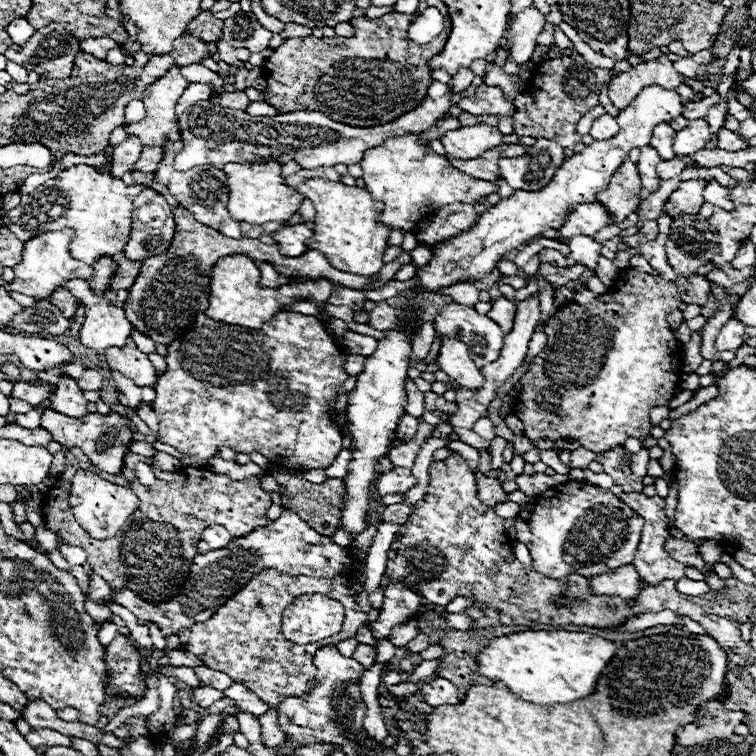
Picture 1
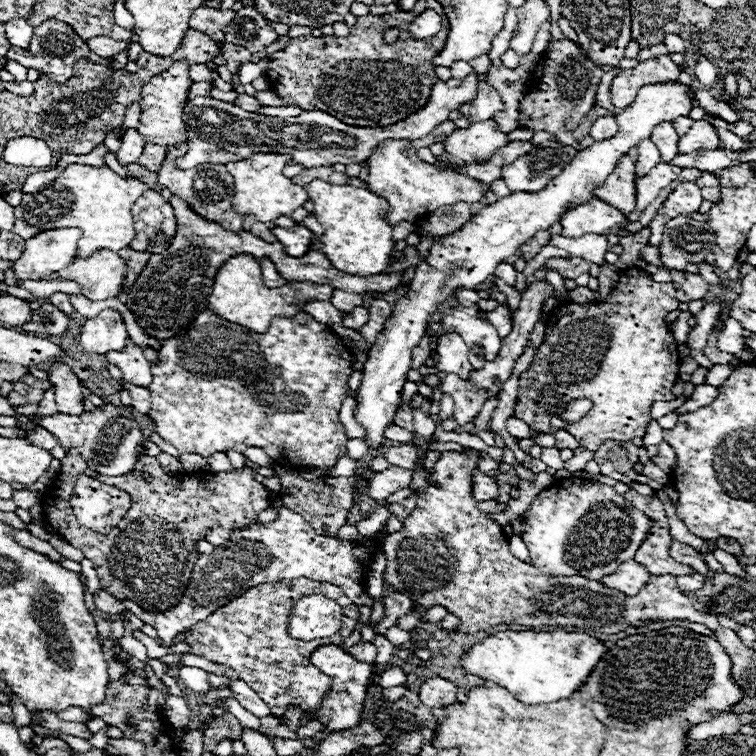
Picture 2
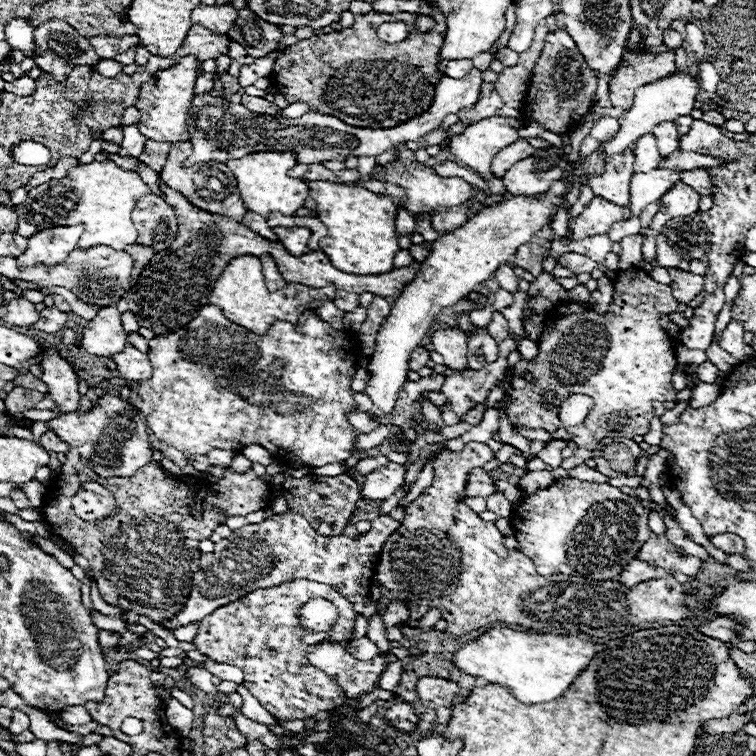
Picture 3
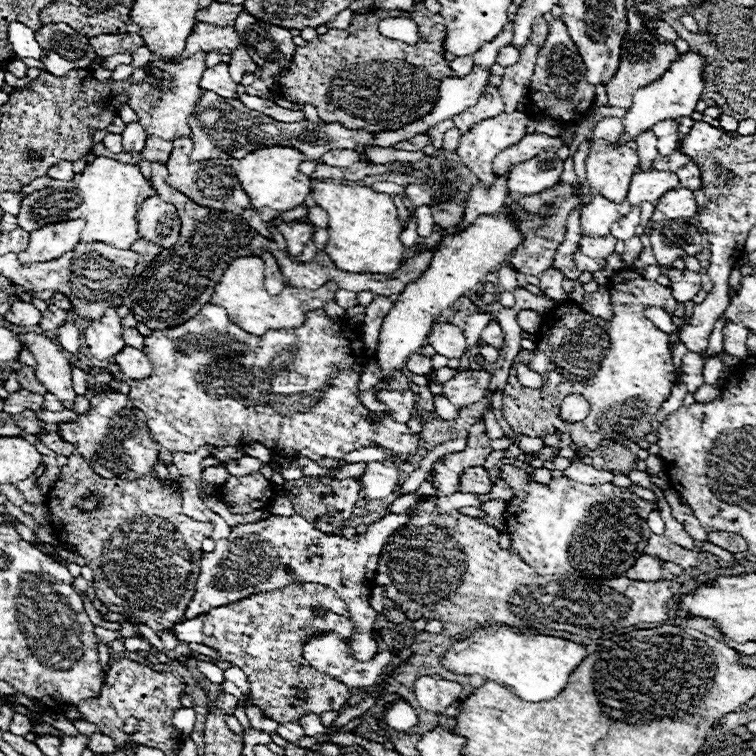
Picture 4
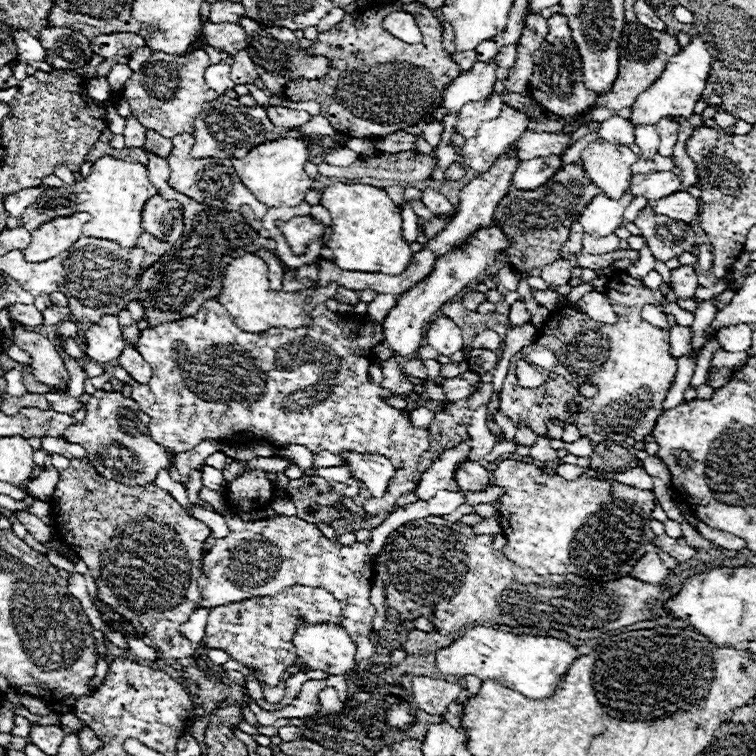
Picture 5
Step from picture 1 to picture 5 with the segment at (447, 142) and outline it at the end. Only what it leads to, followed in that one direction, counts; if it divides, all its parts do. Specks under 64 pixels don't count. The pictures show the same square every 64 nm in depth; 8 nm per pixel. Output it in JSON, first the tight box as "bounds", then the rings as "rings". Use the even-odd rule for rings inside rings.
{"bounds":[460,106,530,174],"rings":[[[504,106],[498,118],[482,122],[478,134],[460,146],[464,164],[476,174],[486,174],[496,158],[526,132],[528,122],[530,118],[524,112]]]}

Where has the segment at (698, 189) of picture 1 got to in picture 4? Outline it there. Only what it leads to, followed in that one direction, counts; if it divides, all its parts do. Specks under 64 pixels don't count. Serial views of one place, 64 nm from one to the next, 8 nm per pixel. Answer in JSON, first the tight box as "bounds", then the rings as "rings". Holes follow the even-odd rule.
{"bounds":[634,188,698,275],"rings":[[[678,188],[678,190],[670,190],[670,194],[664,194],[656,202],[656,210],[654,210],[652,220],[662,222],[666,218],[670,218],[670,220],[692,218],[696,212],[698,212],[698,204],[696,204],[694,192],[688,188]],[[644,247],[638,260],[634,263],[634,270],[640,275],[644,275],[644,268],[649,265],[657,265],[657,261],[654,257],[651,247]]]}

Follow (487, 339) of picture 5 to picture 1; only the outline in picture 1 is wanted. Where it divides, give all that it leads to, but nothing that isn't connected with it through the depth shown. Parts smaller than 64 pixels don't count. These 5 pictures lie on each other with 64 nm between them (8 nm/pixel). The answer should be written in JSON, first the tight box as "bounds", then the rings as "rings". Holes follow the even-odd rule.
{"bounds":[488,296,516,334],"rings":[[[502,296],[496,302],[492,302],[492,308],[488,312],[488,318],[494,318],[502,326],[502,332],[508,334],[510,328],[512,328],[514,314],[516,314],[516,304],[512,300],[508,300],[508,298]]]}

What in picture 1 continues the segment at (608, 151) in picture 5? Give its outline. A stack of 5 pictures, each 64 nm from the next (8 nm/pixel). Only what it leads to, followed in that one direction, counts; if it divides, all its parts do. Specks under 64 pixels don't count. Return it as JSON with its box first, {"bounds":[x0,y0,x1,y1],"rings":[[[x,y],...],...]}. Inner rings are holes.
{"bounds":[596,160,642,222],"rings":[[[626,160],[622,162],[618,174],[614,174],[614,178],[610,180],[610,186],[602,194],[598,194],[596,202],[600,202],[608,210],[612,222],[622,222],[624,218],[628,218],[628,214],[638,210],[640,196],[642,184],[638,168],[634,162]]]}

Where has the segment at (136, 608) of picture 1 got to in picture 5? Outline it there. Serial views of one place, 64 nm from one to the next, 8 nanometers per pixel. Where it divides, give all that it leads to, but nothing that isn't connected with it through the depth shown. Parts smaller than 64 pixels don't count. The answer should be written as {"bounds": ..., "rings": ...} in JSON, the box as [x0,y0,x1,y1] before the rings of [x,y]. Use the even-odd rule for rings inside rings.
{"bounds":[196,490,464,664],"rings":[[[440,490],[428,502],[418,500],[416,504],[394,510],[382,524],[370,530],[372,540],[368,544],[354,542],[352,546],[342,546],[338,540],[326,538],[314,524],[298,516],[276,516],[268,520],[244,522],[236,512],[226,514],[226,524],[230,528],[226,538],[218,538],[214,548],[202,558],[200,602],[196,608],[214,608],[230,602],[240,602],[252,596],[278,594],[288,586],[322,586],[332,590],[334,598],[342,604],[342,626],[356,644],[356,660],[360,664],[368,662],[376,648],[370,640],[374,606],[370,604],[370,588],[374,584],[374,564],[386,544],[386,538],[410,520],[418,520],[430,514],[452,514],[460,504],[464,504],[462,492]]]}

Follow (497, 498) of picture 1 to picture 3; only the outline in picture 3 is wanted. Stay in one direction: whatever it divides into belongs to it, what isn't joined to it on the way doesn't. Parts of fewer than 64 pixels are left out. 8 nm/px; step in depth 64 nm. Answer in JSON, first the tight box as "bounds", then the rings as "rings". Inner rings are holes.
{"bounds":[466,468,496,498],"rings":[[[474,468],[468,474],[468,482],[466,482],[466,494],[468,496],[480,496],[480,498],[488,498],[496,492],[494,480],[488,476],[488,472],[484,472],[482,468]]]}

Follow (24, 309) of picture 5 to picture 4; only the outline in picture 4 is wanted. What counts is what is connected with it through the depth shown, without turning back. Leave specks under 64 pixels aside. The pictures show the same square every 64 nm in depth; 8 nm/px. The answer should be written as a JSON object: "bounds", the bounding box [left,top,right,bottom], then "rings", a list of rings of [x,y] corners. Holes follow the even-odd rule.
{"bounds":[4,302,42,326],"rings":[[[14,302],[10,306],[10,310],[4,314],[4,320],[16,324],[16,326],[36,326],[40,322],[42,314],[36,310],[36,306],[32,302]]]}

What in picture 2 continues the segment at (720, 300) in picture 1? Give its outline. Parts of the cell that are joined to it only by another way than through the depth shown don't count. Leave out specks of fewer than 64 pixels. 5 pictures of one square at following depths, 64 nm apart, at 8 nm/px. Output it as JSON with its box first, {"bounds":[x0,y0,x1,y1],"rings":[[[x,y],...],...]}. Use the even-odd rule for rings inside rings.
{"bounds":[702,318,734,364],"rings":[[[718,318],[718,322],[716,322],[714,328],[712,328],[712,332],[708,334],[708,342],[706,342],[706,348],[704,348],[702,352],[704,352],[704,356],[706,356],[712,364],[730,364],[734,356],[732,356],[732,354],[724,354],[722,350],[716,348],[716,336],[718,336],[720,330],[722,330],[722,320]]]}

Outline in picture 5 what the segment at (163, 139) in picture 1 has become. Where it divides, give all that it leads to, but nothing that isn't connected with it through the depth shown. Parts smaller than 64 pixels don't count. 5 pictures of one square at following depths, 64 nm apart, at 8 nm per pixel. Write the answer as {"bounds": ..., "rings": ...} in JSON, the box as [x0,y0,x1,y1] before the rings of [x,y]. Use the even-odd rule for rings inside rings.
{"bounds":[124,48,218,138],"rings":[[[202,48],[184,56],[152,54],[148,62],[126,82],[124,98],[130,104],[134,118],[144,128],[154,130],[164,138],[174,138],[184,132],[194,134],[194,120],[202,112],[202,104],[218,96],[204,82],[204,72],[208,66],[208,54]]]}

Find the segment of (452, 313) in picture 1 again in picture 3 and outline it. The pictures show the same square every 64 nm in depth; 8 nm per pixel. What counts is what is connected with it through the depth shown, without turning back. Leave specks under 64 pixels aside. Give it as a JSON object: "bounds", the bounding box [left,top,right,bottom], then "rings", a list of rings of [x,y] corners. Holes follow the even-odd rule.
{"bounds":[458,314,498,368],"rings":[[[468,314],[458,316],[458,330],[462,330],[468,340],[470,368],[482,368],[484,364],[494,362],[498,358],[498,342],[494,342],[486,328],[474,330],[474,324],[470,322]]]}

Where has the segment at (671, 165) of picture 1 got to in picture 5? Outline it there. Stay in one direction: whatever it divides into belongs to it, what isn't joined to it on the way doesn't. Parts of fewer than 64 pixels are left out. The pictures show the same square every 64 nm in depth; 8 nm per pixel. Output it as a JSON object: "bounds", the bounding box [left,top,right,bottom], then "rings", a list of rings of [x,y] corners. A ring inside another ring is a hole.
{"bounds":[630,172,682,200],"rings":[[[650,172],[650,174],[634,174],[630,192],[632,196],[644,196],[648,200],[660,200],[668,194],[682,190],[680,178],[674,172]]]}

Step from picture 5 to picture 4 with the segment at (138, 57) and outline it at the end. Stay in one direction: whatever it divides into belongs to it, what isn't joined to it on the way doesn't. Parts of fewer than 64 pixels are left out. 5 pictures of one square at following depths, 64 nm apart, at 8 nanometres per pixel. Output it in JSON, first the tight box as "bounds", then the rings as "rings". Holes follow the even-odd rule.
{"bounds":[132,46,154,68],"rings":[[[140,46],[134,54],[132,54],[132,66],[140,68],[146,66],[146,62],[150,62],[154,58],[154,54],[150,54],[150,50],[146,50],[146,46]]]}

